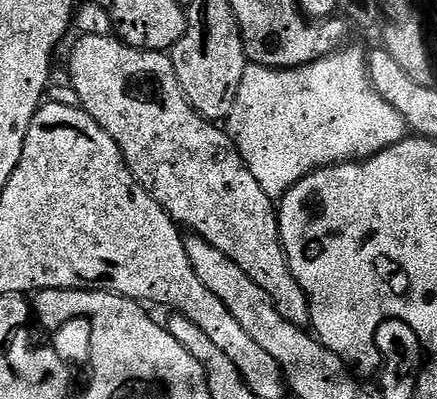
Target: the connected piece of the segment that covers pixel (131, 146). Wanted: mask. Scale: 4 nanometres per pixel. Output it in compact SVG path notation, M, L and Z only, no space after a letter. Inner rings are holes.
M85 34L77 37L77 39L76 47L72 50L72 59L68 62L68 74L72 77L72 90L76 93L77 98L75 98L75 101L112 137L114 144L118 144L118 148L126 160L134 180L138 180L138 184L147 190L148 195L172 217L172 221L177 226L185 231L197 234L202 240L206 240L206 244L212 244L218 252L230 256L230 260L234 260L234 264L238 264L238 268L242 268L242 272L246 272L246 276L250 276L250 280L254 280L254 284L258 284L258 288L262 288L262 292L266 292L266 296L270 296L274 308L278 308L278 312L285 320L301 328L307 327L312 321L310 304L306 292L302 292L298 280L288 267L288 257L284 255L284 246L280 242L280 216L277 203L270 196L266 196L266 192L262 192L262 188L258 185L258 180L254 180L254 176L250 176L250 168L246 168L238 148L228 137L227 129L221 128L215 121L208 121L203 118L187 102L187 98L176 79L171 57L167 53L158 50L139 50L133 46L128 46L115 36L90 36Z

